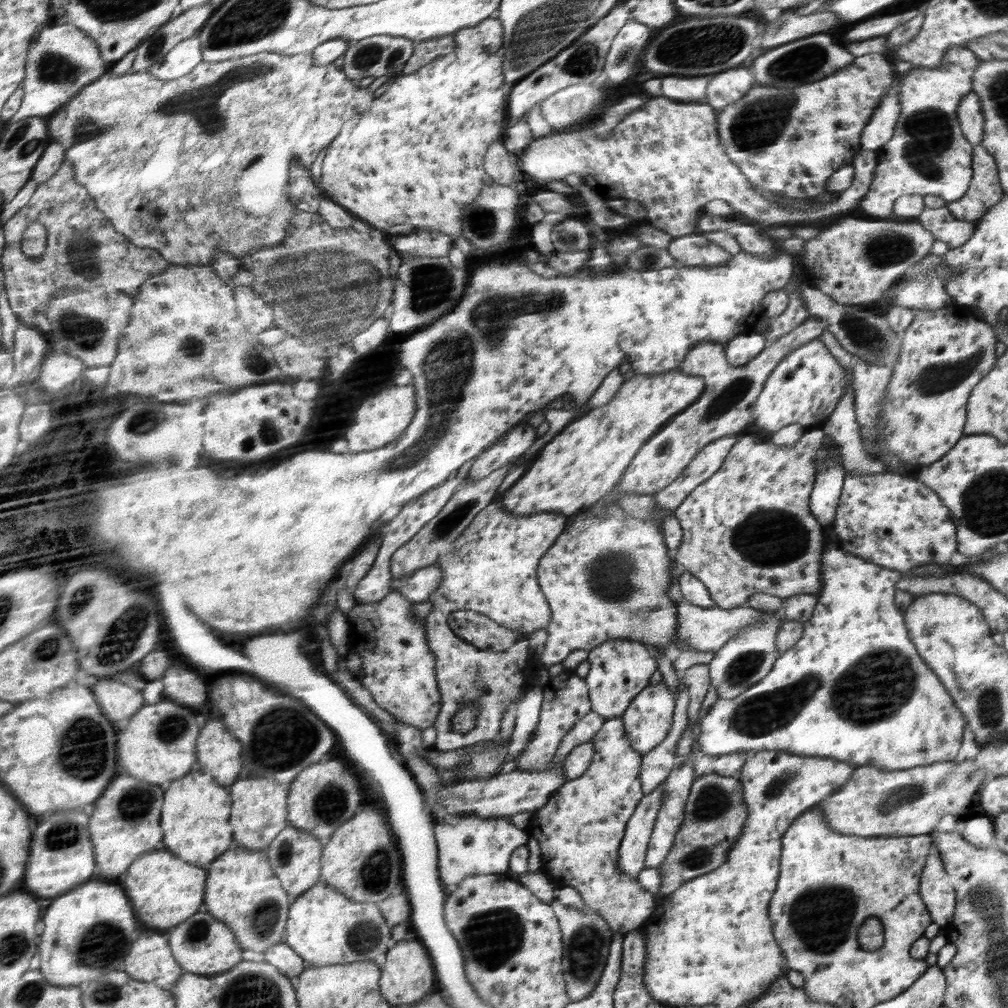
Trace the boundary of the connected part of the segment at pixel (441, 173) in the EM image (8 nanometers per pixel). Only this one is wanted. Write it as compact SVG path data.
M462 45L459 48L456 47L451 55L440 57L416 72L411 72L407 76L402 74L394 76L391 80L392 84L386 88L386 91L380 97L375 98L375 102L368 110L355 114L327 148L328 151L321 164L320 177L320 189L326 198L343 206L356 218L366 221L372 229L390 230L396 225L412 224L417 231L436 230L448 233L448 236L460 237L463 231L463 212L468 204L478 197L484 186L484 182L482 182L485 169L482 168L482 158L486 158L484 152L487 152L492 143L498 141L504 130L510 90L504 88L506 84L504 84L502 65L506 65L506 60L500 60L502 57L506 57L506 55L500 49L497 52L488 52L483 46Z

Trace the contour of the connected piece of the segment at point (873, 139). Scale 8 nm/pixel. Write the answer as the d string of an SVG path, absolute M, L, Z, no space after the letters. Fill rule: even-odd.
M895 76L895 86L880 100L880 107L875 111L871 120L868 120L867 128L864 128L860 136L860 144L863 150L878 150L884 147L895 134L896 122L899 122L900 100L898 100L898 78Z

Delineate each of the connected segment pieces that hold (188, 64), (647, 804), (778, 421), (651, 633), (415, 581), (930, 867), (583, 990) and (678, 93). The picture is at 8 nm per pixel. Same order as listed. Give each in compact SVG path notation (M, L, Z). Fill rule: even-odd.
M195 36L170 51L162 62L156 63L149 71L159 80L177 80L194 72L204 60L202 40L199 36Z
M662 785L650 794L644 794L635 814L628 820L622 849L619 850L619 868L624 876L636 878L646 866L646 856L651 834L662 803Z
M812 339L784 356L779 366L776 366L772 374L768 375L768 382L764 383L764 390L760 391L759 398L755 402L756 419L754 419L752 431L769 436L790 424L799 424L807 429L819 427L828 420L832 411L836 409L842 393L846 391L850 382L850 373L838 364L834 355L824 345L824 341Z
M574 514L565 524L560 540L555 540L552 552L544 555L537 570L540 588L547 596L551 607L551 622L545 629L548 632L547 641L538 658L546 667L560 664L572 650L590 651L604 642L634 641L644 646L654 646L664 650L666 642L672 643L679 632L678 607L676 601L668 595L668 590L674 582L672 577L673 560L667 544L664 543L663 530L657 520L661 518L635 518L626 514L624 518L599 518L595 514ZM588 536L616 538L614 546L586 546Z
M431 565L420 568L412 573L410 577L404 577L404 579L392 577L391 590L400 592L406 600L417 603L428 600L430 593L433 593L440 585L440 581L442 581L440 568Z
M931 845L931 852L927 856L927 864L923 870L919 891L933 922L943 926L952 920L956 895L936 845Z
M554 900L550 905L556 908L555 915L560 916L559 926L564 928L563 944L569 944L569 952L563 952L564 962L568 960L568 964L564 964L564 968L568 968L567 992L571 996L571 1002L577 1002L590 996L591 991L599 983L607 964L614 931L608 927L606 919L602 919L596 911L584 904L582 907L572 907Z
M668 76L662 80L662 98L672 100L692 100L692 102L706 103L706 90L709 80L706 76L698 76L698 78L676 78L676 76Z

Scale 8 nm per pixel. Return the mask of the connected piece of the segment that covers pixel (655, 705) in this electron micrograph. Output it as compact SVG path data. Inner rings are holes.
M664 682L648 684L640 694L628 704L621 718L627 738L632 748L643 752L645 755L652 755L657 746L664 741L668 731L671 730L674 722L675 696Z

